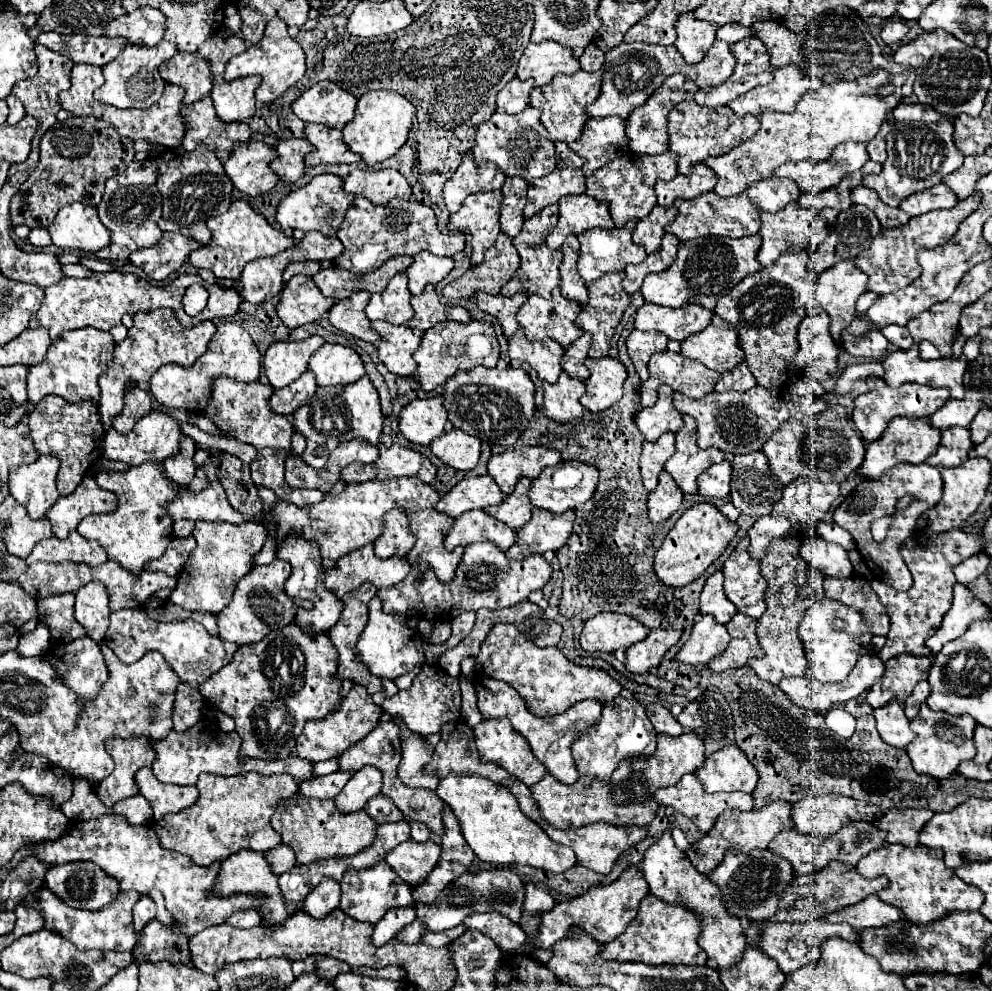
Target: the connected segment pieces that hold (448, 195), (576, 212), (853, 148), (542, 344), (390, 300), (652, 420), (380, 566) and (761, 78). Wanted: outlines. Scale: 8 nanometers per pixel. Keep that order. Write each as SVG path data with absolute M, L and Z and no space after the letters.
M466 154L462 164L458 166L456 174L444 186L446 208L450 210L450 214L456 214L468 194L500 190L504 180L506 180L506 176L496 164L492 164L492 162L476 164L472 160L472 156Z
M580 194L576 198L560 198L560 216L558 226L546 236L550 250L560 250L566 236L582 234L590 228L614 228L614 222L608 214L608 206L598 204L594 198Z
M846 142L834 148L832 156L824 162L800 160L782 164L774 176L790 178L798 184L802 192L820 194L832 186L836 186L844 176L860 170L868 160L866 144Z
M518 328L516 334L508 340L508 356L528 362L540 380L544 382L556 382L562 368L560 368L560 358L564 350L560 348L558 342L552 340L540 340L540 342L530 342L524 338L524 332Z
M396 274L384 294L372 294L370 304L366 306L366 316L370 322L386 320L390 324L406 324L414 318L414 310L410 306L410 290L406 284L406 274Z
M660 386L658 400L650 408L642 408L636 416L636 426L648 442L656 442L664 432L678 432L682 426L680 412L672 406L674 390Z
M366 544L360 550L340 558L336 570L326 570L324 586L332 590L338 598L356 590L364 582L372 582L376 588L386 588L402 582L410 572L406 558L392 556L390 560L376 558L374 546Z
M746 38L744 42L736 42L732 46L732 56L736 58L734 74L720 86L700 88L694 96L700 106L724 106L740 94L752 90L754 86L768 84L772 80L768 50L764 50L764 44L758 38Z

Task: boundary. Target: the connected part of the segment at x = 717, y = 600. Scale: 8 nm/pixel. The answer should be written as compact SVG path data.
M718 570L706 580L704 590L700 594L700 614L714 616L718 624L726 624L732 618L732 614L736 614L736 606L726 598L722 584L724 584L724 576Z

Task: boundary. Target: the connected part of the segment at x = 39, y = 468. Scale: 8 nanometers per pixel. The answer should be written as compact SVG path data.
M52 454L40 456L36 462L26 466L12 466L10 492L28 508L32 518L42 518L60 498L56 490L58 466L60 462Z

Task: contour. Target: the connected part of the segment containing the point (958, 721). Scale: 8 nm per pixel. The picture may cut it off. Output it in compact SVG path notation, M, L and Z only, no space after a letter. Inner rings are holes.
M924 704L920 708L918 716L914 720L910 720L910 728L918 736L916 736L914 742L910 742L906 746L906 752L910 756L912 768L918 774L926 774L926 776L934 776L938 780L944 780L944 778L948 778L956 772L956 768L962 760L976 756L976 748L974 748L974 742L972 742L976 722L972 722L972 718L968 718L968 716L952 718L950 714L934 712Z

